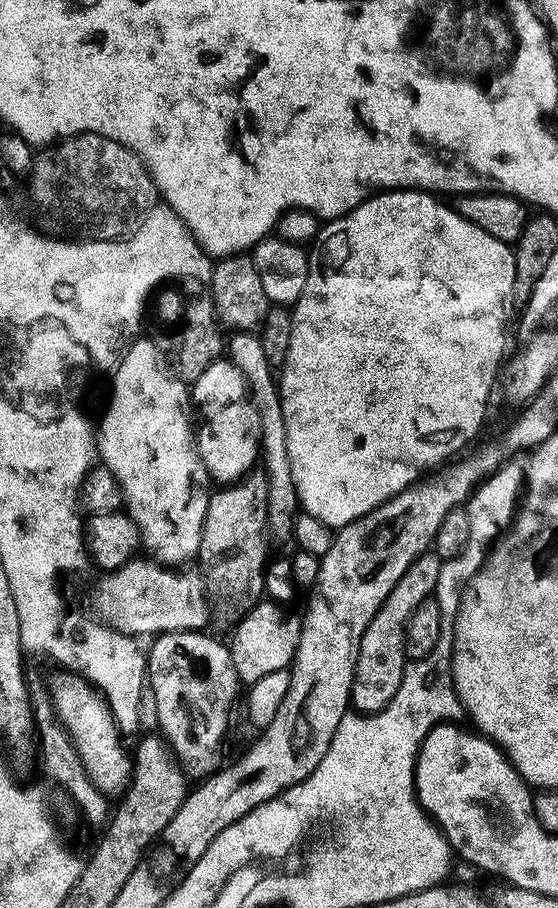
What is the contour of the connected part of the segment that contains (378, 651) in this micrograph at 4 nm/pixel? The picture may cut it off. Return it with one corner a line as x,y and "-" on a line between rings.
417,555
412,561
410,570
406,570
402,582
394,586
394,594
386,598
382,610
374,614
374,622
370,622
370,630
366,630
366,638
362,638
362,650
356,656
356,681
352,691
352,708
360,714
375,714
386,710
390,702
394,702
394,694
402,690
404,671
410,663
406,650
406,630
410,618
414,618
414,610
422,606
422,602
433,599
437,595
436,587
442,584
442,561
439,556

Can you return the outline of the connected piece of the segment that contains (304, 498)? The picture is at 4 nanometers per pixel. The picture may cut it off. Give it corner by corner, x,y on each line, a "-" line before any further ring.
419,190
382,192
355,208
349,216
325,223
319,238
311,245
308,258
310,278
306,278
306,294
302,294
292,312
294,338
290,338
290,350
279,373
278,383
282,412
286,418
290,474
294,478
301,509
307,515
318,518
318,522
327,528
346,530
355,520
369,516
386,502
401,496
413,484
420,483
429,474
459,457
465,451
463,448
484,428
492,391
495,388
497,391
506,364
508,315
514,312
516,253
509,245
498,242
498,238
486,234
486,230
474,226
474,222
466,222
455,207
447,208
443,202
443,199

